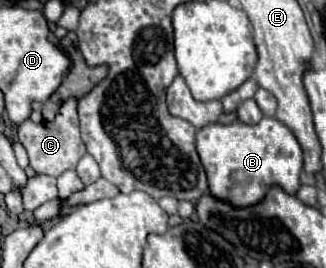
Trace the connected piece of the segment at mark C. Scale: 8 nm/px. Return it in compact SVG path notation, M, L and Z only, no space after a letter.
M67 99L53 121L33 123L27 119L23 125L19 125L19 143L27 149L31 167L37 173L45 173L51 177L59 177L67 169L75 169L79 159L85 155L85 145L79 137L79 117L77 117L77 99Z

